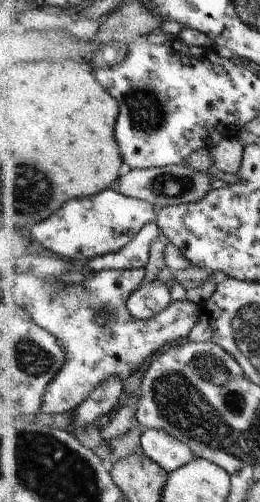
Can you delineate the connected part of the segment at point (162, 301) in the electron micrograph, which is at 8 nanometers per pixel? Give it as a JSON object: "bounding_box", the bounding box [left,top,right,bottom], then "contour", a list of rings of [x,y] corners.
{"bounding_box":[127,281,173,320],"contour":[[[153,281],[135,292],[127,305],[136,320],[152,320],[173,303],[170,298],[169,288]]]}

